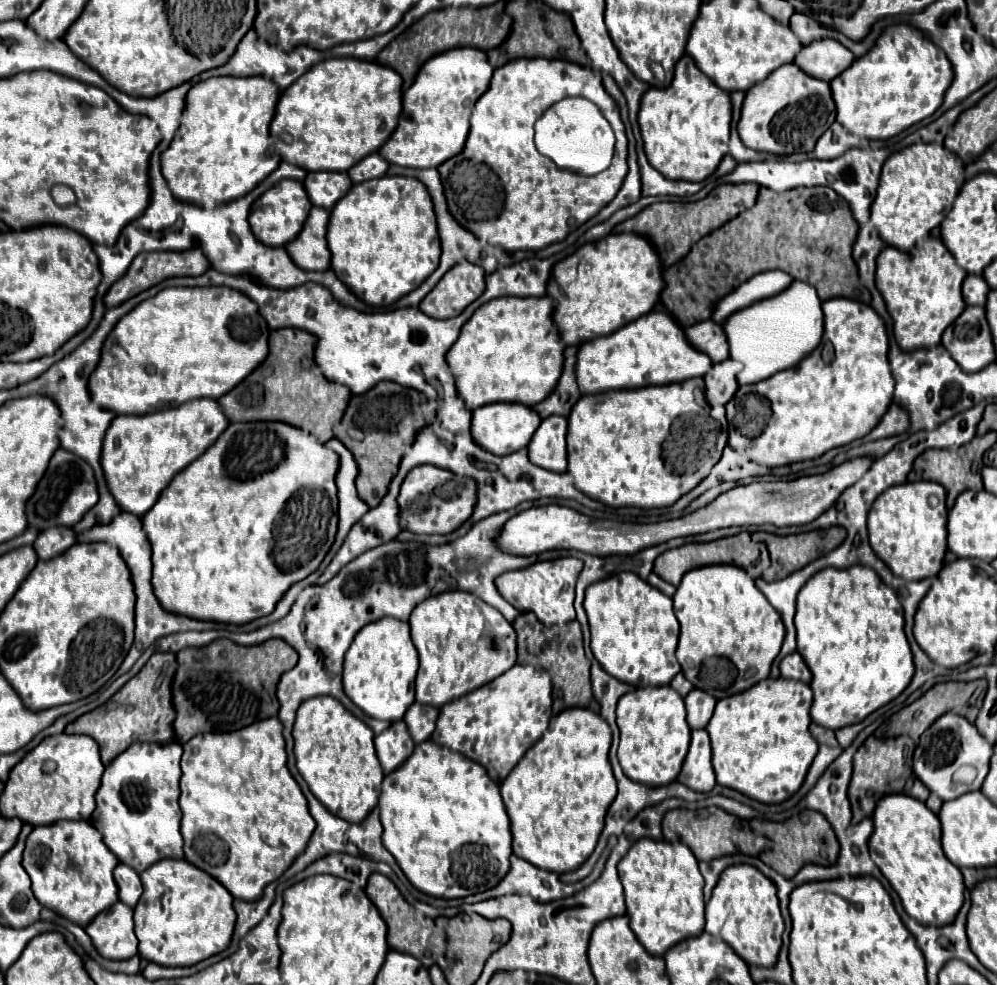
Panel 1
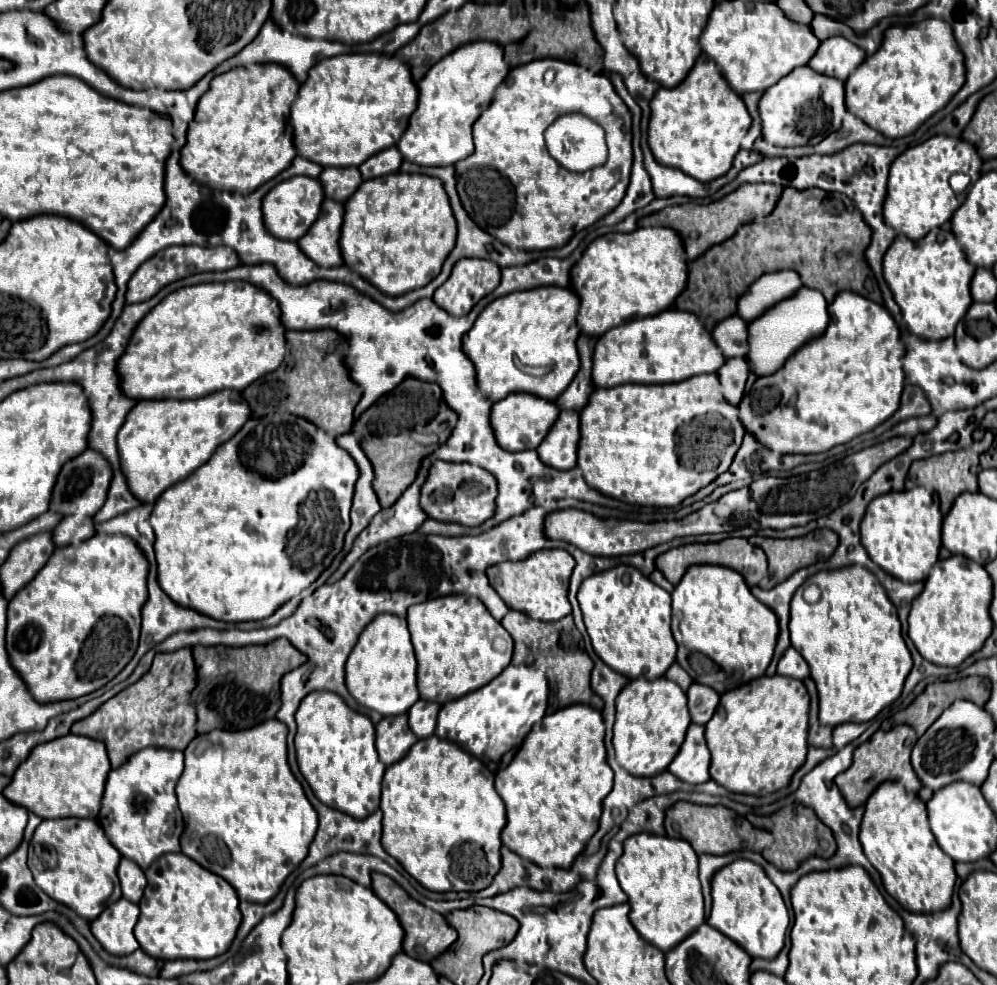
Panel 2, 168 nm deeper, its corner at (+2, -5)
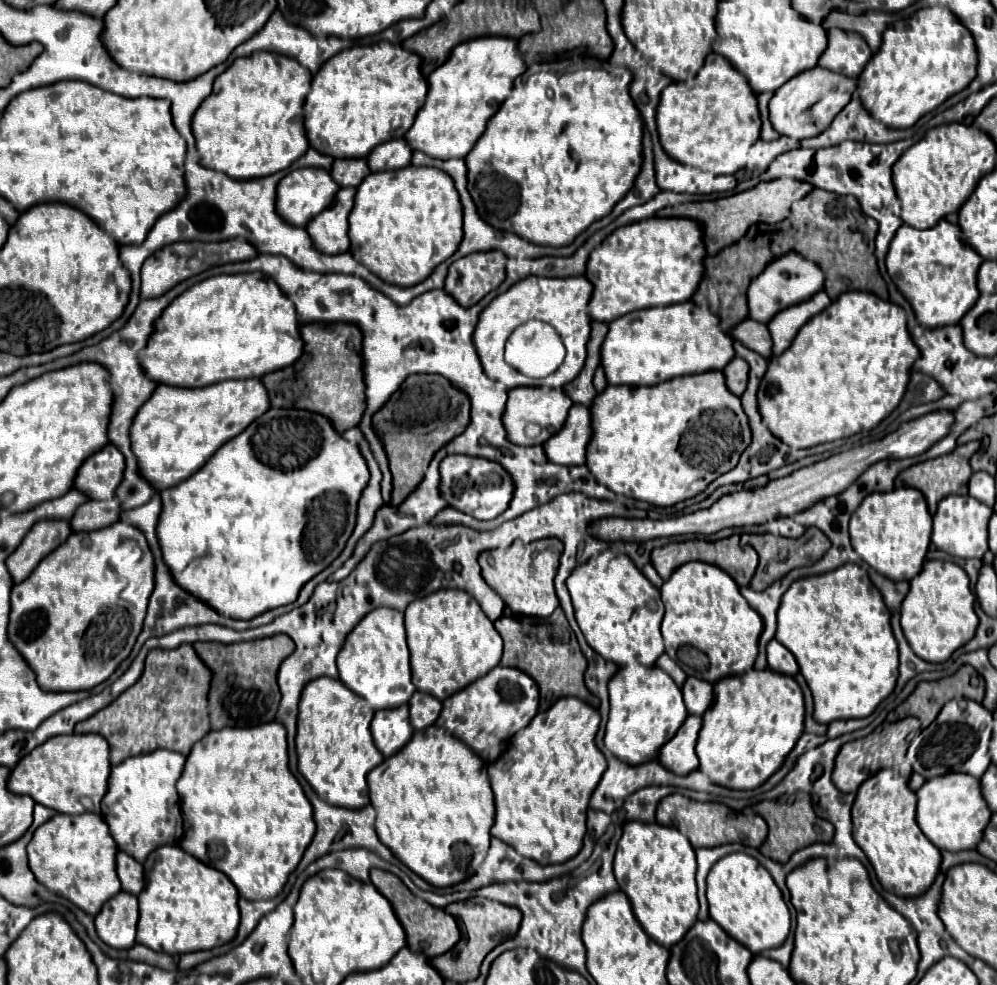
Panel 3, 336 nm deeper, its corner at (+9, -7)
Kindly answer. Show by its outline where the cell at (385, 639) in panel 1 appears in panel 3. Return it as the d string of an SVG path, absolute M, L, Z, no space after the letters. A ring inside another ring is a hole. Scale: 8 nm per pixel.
M384 606L368 612L346 636L336 664L340 680L352 692L362 696L374 710L398 708L406 704L416 688L410 680L410 654L406 646L404 614Z

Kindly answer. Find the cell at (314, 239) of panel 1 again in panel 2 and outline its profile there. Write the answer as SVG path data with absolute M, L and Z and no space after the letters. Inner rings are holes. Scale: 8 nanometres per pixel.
M325 200L321 204L321 214L317 216L317 222L313 222L309 232L297 240L301 252L321 268L333 268L343 264L339 250L341 222L343 204Z

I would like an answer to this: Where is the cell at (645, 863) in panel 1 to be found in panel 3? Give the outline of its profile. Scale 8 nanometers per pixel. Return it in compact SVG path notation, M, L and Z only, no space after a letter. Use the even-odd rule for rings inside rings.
M626 822L614 858L614 876L630 898L632 910L648 936L670 948L696 922L696 852L684 832L660 824Z

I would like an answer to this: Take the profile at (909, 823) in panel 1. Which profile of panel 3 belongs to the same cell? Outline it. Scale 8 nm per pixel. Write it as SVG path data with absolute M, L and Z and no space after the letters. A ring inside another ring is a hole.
M882 768L858 788L852 806L852 824L856 844L864 850L880 884L888 892L896 888L898 896L918 896L934 882L942 854L922 836L916 824L916 794L896 770Z

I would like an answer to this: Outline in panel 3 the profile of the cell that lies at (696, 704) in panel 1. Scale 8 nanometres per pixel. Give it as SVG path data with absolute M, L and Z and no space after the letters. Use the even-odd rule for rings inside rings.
M688 676L682 686L682 694L688 714L702 716L712 702L712 684L706 684L706 680L698 680L696 676Z

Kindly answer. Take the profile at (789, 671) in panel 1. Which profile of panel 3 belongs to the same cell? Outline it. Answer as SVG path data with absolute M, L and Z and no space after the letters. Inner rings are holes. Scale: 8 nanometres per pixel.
M772 640L768 644L768 668L780 674L788 674L788 676L796 676L798 672L798 664L792 652L786 646L782 646L778 640Z

